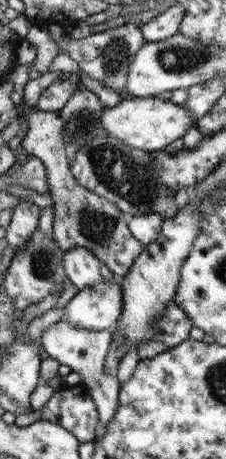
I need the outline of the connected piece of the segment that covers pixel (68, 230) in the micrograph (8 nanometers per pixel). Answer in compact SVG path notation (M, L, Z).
M79 87L58 111L44 112L34 107L22 106L22 118L26 120L28 129L21 139L21 145L28 156L38 158L44 165L52 199L51 234L57 245L63 251L74 246L84 246L103 262L114 276L121 278L143 249L143 244L131 235L127 227L127 217L121 210L105 198L81 187L74 180L69 167L76 152L79 152L88 140L104 136L105 130L99 121L103 109L96 94L82 87Z

